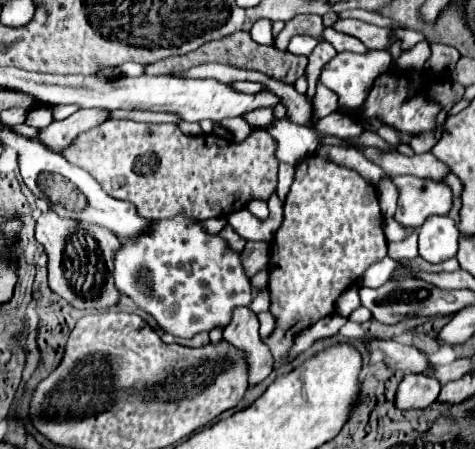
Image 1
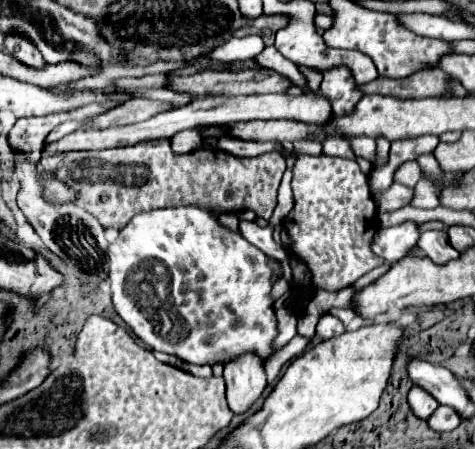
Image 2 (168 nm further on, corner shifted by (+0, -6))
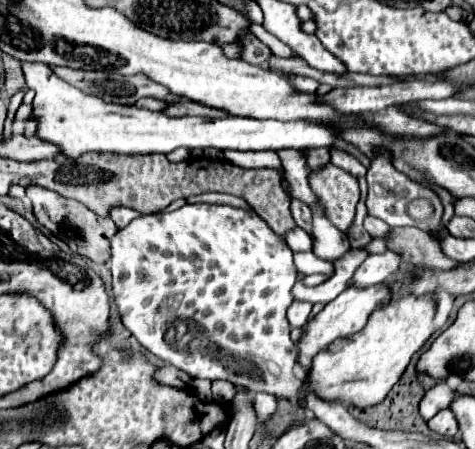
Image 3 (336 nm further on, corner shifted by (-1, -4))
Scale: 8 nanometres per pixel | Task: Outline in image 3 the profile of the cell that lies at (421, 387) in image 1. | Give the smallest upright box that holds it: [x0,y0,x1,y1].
[419,383,457,421]

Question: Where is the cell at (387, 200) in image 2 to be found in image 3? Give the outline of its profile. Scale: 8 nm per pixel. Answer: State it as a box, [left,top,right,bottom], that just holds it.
[367,149,447,241]

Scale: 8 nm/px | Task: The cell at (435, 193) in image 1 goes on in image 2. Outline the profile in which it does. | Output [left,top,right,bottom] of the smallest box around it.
[372,221,420,265]

